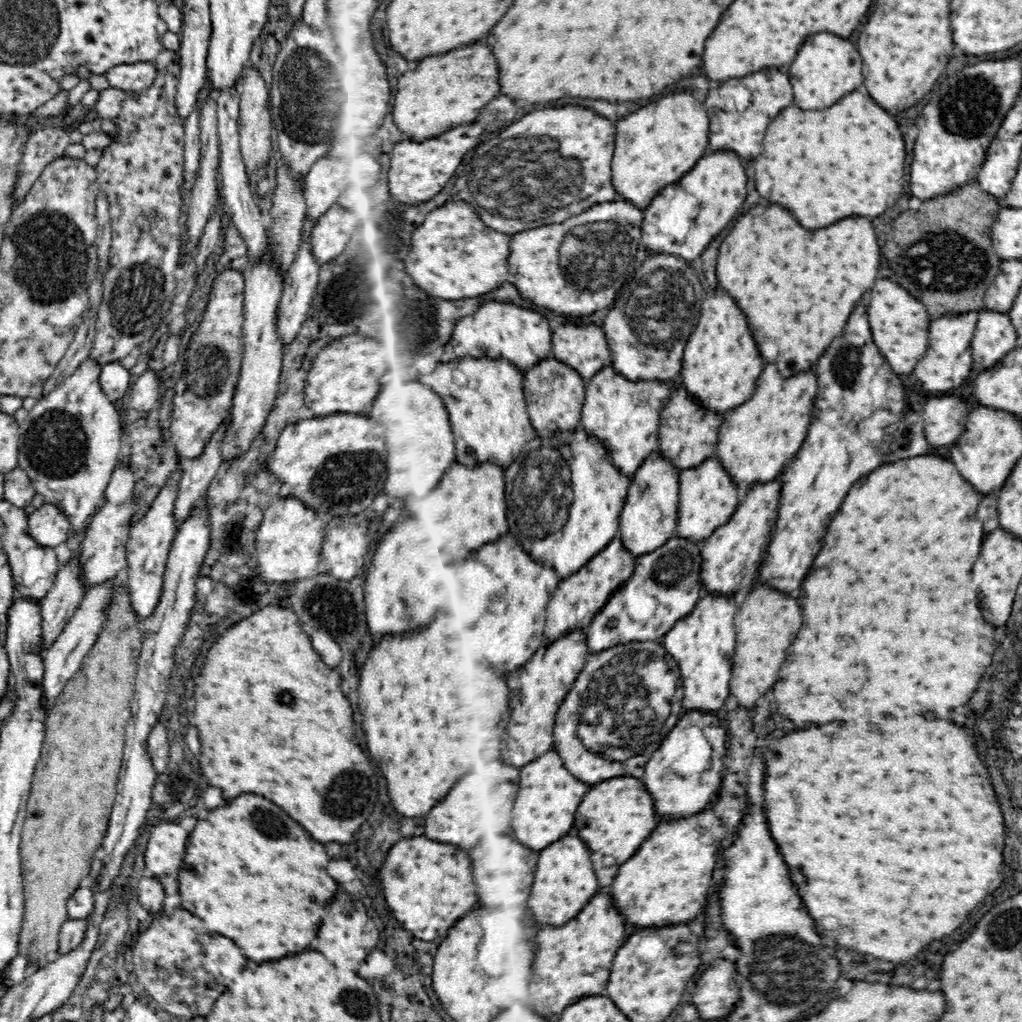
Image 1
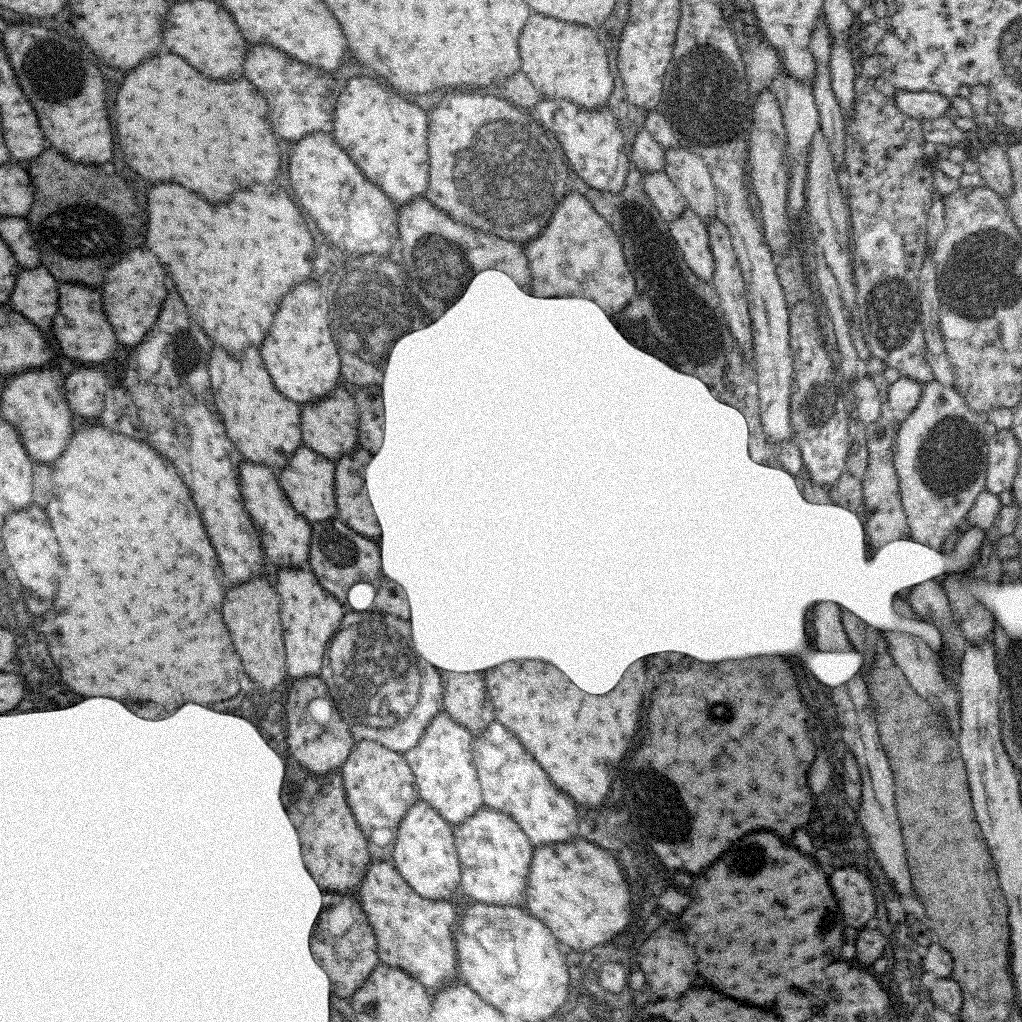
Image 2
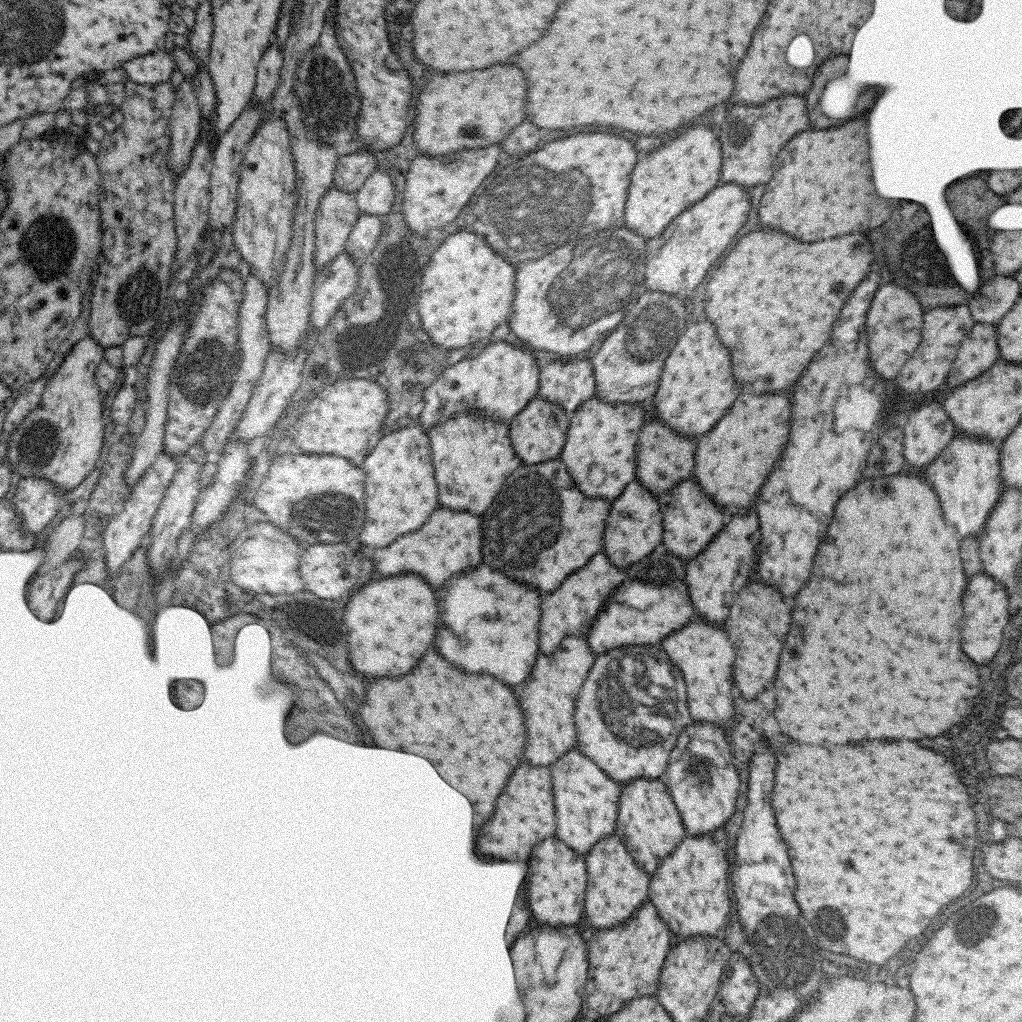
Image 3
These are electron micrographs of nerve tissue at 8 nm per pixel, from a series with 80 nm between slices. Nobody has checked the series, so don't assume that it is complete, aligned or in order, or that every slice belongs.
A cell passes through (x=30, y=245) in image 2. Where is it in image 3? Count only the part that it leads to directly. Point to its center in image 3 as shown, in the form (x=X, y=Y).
(x=998, y=293)

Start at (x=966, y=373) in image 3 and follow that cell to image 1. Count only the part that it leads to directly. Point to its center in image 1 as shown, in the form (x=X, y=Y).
(x=993, y=338)

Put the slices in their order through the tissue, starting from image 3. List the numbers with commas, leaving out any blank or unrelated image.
3, 1, 2

